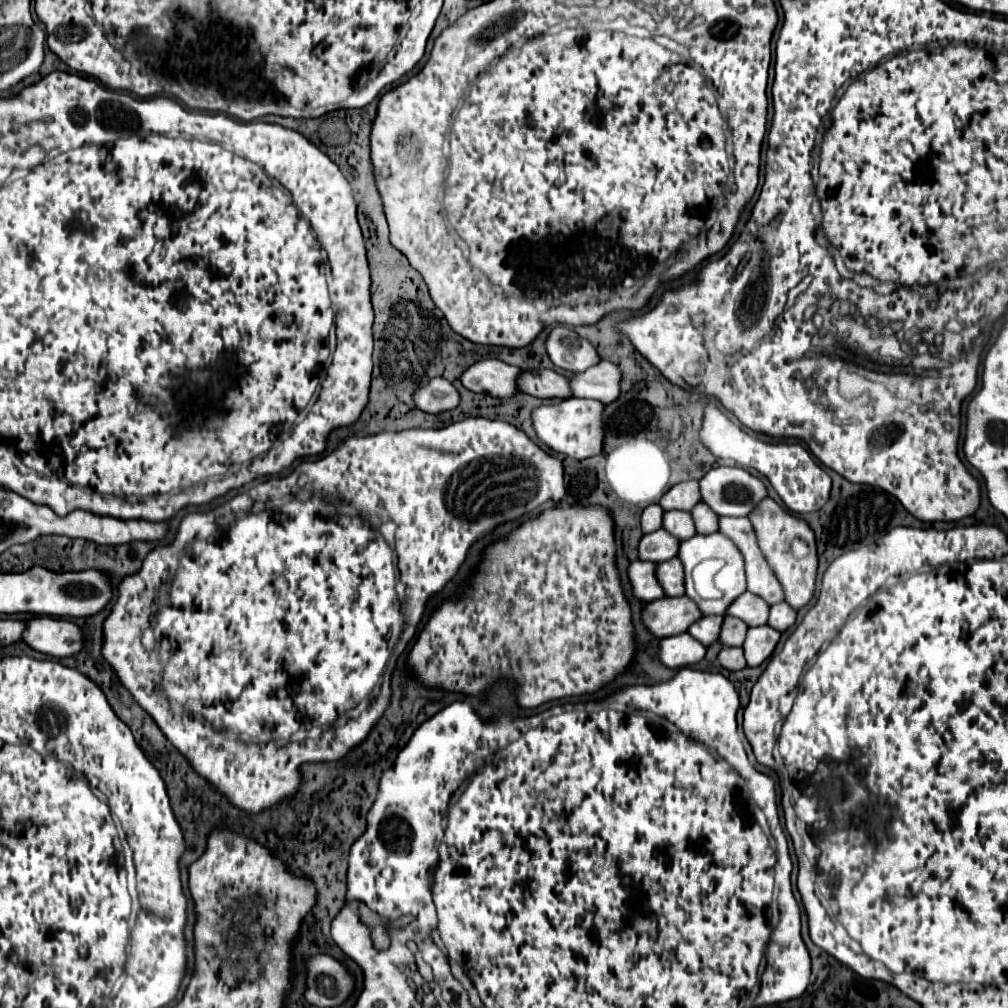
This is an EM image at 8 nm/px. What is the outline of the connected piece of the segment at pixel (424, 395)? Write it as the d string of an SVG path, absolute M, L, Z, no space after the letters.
M431 379L425 387L419 387L413 395L417 407L425 413L451 411L461 403L459 391L447 379Z

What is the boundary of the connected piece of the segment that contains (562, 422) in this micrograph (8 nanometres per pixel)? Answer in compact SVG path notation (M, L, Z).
M563 399L557 405L543 405L533 411L533 427L539 439L549 445L553 451L563 453L573 459L587 459L599 455L603 451L605 425L603 425L603 409L605 405L591 399Z

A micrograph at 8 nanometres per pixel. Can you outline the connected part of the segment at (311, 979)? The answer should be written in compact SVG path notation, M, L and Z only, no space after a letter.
M317 955L317 957L311 957L307 961L307 967L309 967L309 975L307 975L305 999L311 1005L315 1005L315 1007L339 1007L353 993L355 979L353 979L353 975L337 959L329 957L329 955Z

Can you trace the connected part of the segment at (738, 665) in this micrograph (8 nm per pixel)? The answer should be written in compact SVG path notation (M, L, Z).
M723 647L719 653L719 663L729 671L741 671L747 667L741 647Z

